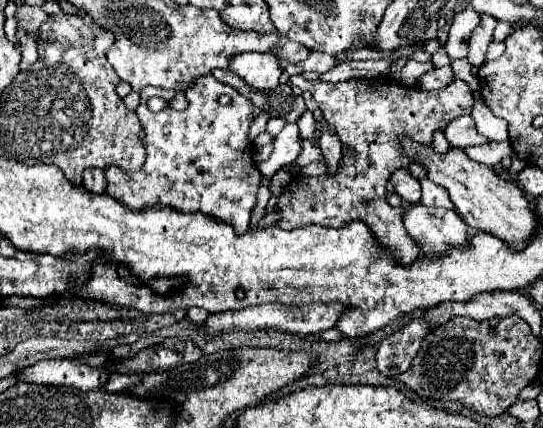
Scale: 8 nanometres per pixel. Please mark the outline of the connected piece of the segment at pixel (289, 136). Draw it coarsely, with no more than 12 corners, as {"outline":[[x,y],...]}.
{"outline":[[287,123],[275,137],[275,149],[259,163],[271,179],[277,169],[299,157],[303,139],[297,123]]}

